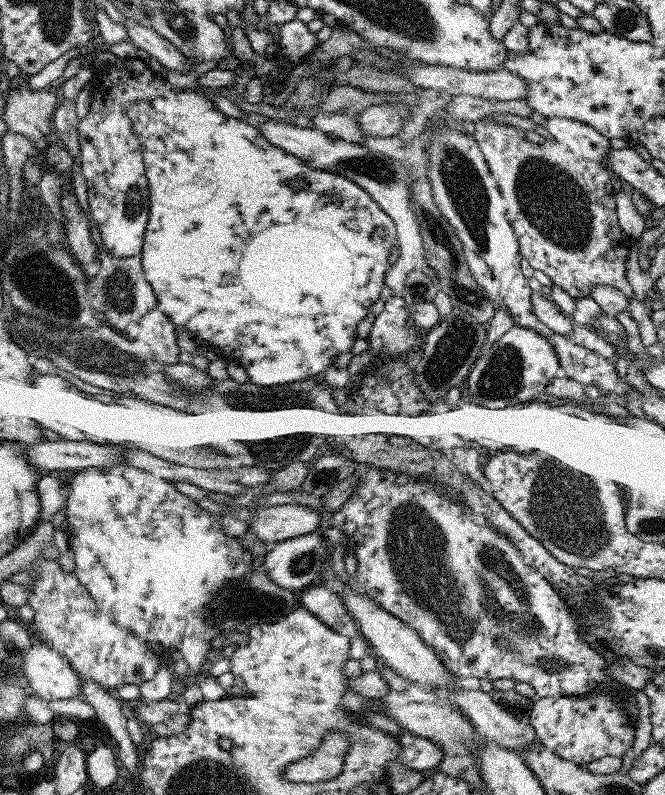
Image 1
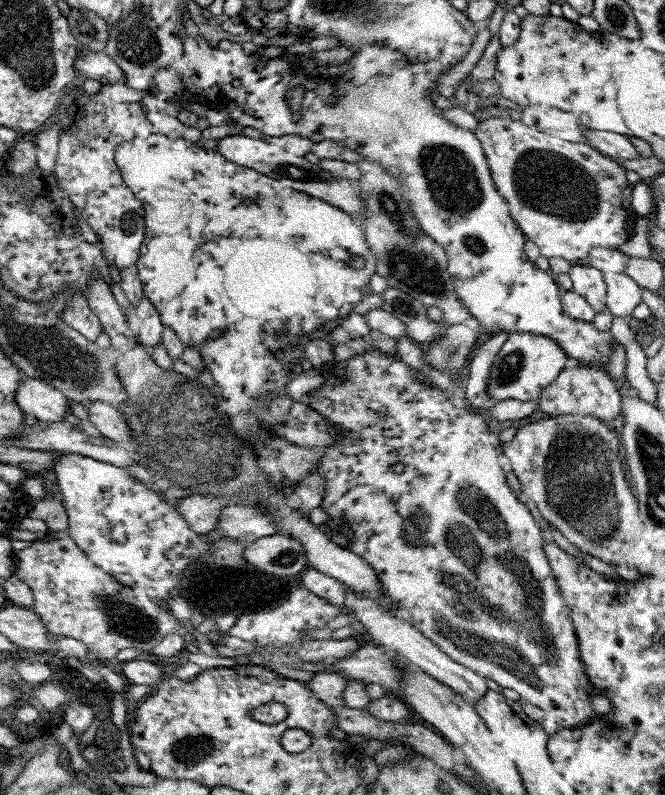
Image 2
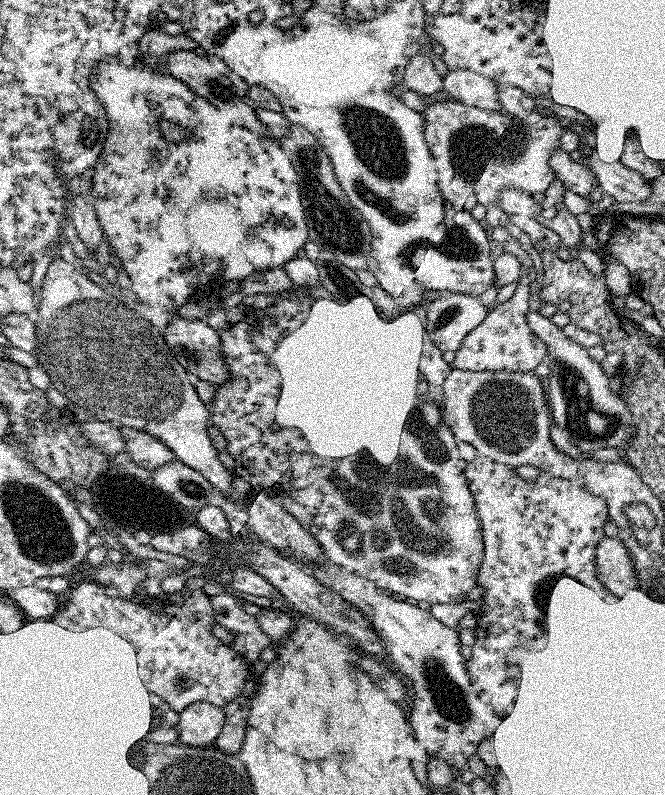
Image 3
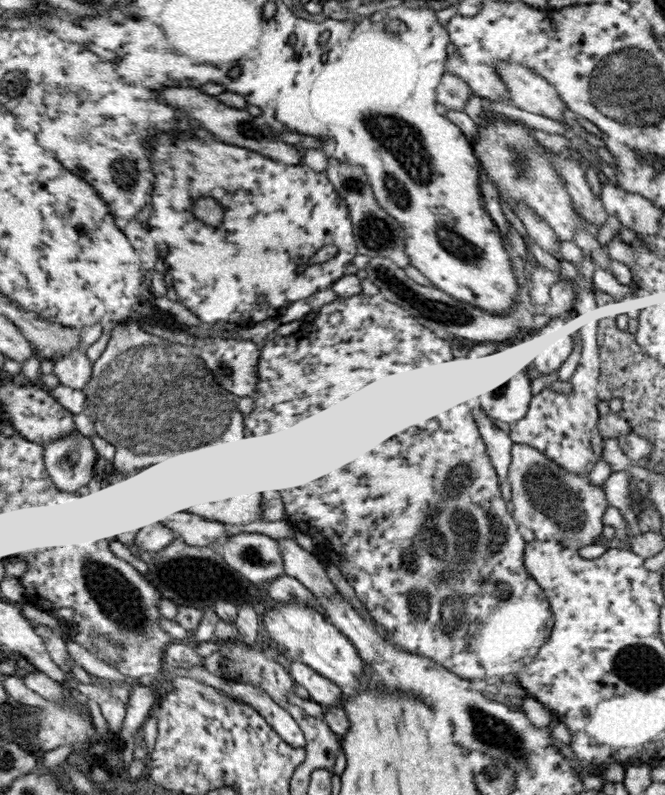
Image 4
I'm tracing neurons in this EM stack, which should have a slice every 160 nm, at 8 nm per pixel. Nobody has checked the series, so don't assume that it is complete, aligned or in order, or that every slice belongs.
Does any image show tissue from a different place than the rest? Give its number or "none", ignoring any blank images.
none

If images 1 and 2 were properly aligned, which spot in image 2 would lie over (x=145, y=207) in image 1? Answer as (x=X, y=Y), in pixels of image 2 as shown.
(x=138, y=234)

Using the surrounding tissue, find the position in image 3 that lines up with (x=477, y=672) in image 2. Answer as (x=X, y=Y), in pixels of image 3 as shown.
(x=391, y=595)

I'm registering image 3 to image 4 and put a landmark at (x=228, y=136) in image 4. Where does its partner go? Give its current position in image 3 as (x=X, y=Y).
(x=173, y=79)

